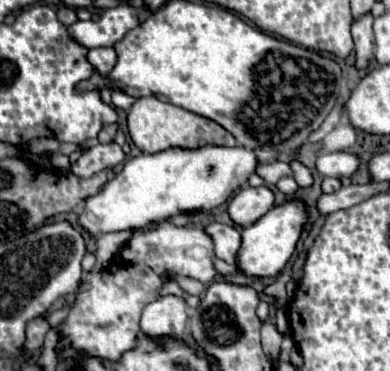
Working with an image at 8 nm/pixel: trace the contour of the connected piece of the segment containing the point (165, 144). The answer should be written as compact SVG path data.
M141 97L131 105L131 109L127 113L127 129L129 129L131 141L143 153L159 153L159 151L165 151L171 147L191 149L191 147L205 147L205 145L225 145L225 147L237 145L235 137L227 129L217 125L215 121L195 115L191 111L185 111L177 105L163 103L155 97Z

